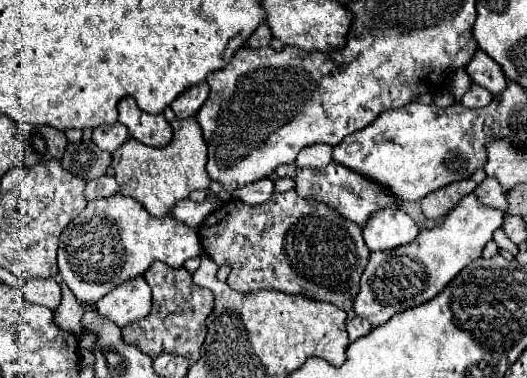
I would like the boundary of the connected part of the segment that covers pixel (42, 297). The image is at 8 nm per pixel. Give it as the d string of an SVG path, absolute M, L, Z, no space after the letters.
M33 278L23 282L23 296L31 304L41 304L49 310L57 310L61 304L61 284L57 278Z

